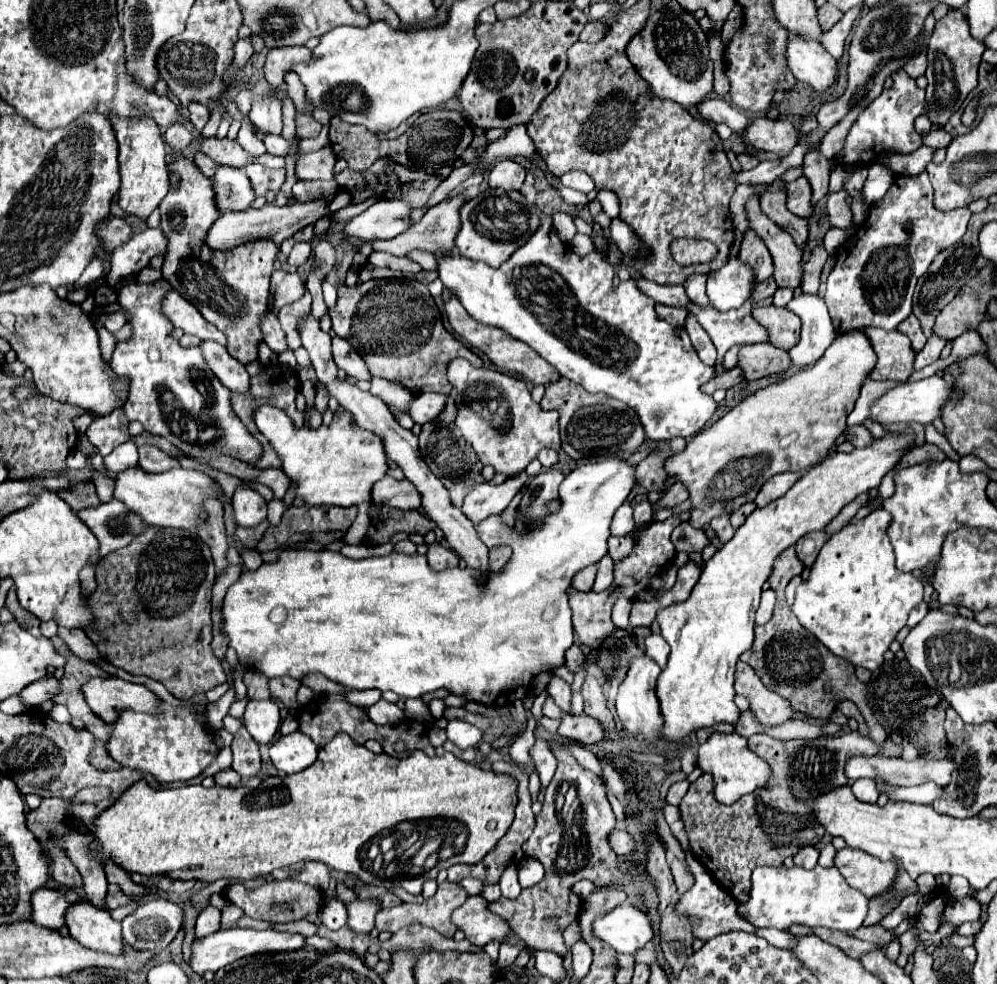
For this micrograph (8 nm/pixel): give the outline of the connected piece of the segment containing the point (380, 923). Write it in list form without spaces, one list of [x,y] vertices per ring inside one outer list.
[[[443,882],[437,888],[437,894],[423,904],[401,904],[397,908],[379,908],[375,916],[375,928],[379,932],[397,932],[413,924],[423,924],[445,938],[452,938],[457,927],[452,923],[451,914],[467,900],[465,888],[457,882]]]

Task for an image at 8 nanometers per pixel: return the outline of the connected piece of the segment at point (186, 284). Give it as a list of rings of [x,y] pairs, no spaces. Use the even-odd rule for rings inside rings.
[[[177,156],[167,164],[169,174],[179,176],[177,186],[169,186],[167,196],[159,204],[161,230],[169,238],[167,258],[163,262],[163,280],[167,280],[173,290],[187,298],[203,318],[217,326],[227,336],[227,352],[241,364],[257,360],[259,336],[259,312],[267,308],[269,298],[269,278],[273,272],[273,260],[277,246],[271,240],[255,240],[253,248],[239,246],[237,250],[213,252],[203,244],[207,228],[219,218],[215,212],[215,192],[209,178],[195,166],[187,156]]]

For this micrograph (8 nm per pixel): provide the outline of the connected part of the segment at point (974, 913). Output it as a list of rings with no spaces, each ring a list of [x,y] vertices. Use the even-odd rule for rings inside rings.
[[[965,896],[965,898],[959,898],[959,900],[951,898],[951,900],[947,900],[947,906],[943,910],[943,924],[937,930],[937,934],[925,934],[921,938],[927,944],[929,942],[939,944],[945,936],[953,934],[959,924],[979,920],[979,914],[981,914],[981,904],[975,898],[971,898],[971,896]]]

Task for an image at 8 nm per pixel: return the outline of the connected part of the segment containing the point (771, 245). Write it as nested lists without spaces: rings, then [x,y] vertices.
[[[753,194],[747,204],[745,204],[749,228],[761,236],[761,240],[767,244],[773,262],[775,262],[775,272],[773,278],[777,286],[791,286],[795,288],[801,282],[803,270],[799,268],[801,262],[801,250],[797,244],[791,240],[791,234],[787,234],[783,228],[779,228],[773,220],[769,220],[761,208],[759,208],[759,198]]]

